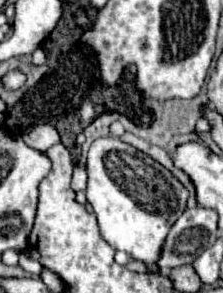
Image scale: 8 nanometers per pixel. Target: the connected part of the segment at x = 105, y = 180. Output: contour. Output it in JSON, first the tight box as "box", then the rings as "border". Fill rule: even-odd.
{"box":[86,136,188,272],"border":[[[116,136],[92,142],[86,158],[86,172],[86,198],[98,218],[102,238],[114,250],[128,252],[134,260],[144,262],[156,272],[156,258],[160,256],[170,226],[186,208],[188,190],[164,166]]]}

